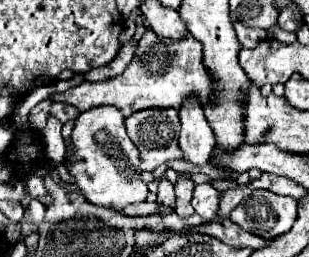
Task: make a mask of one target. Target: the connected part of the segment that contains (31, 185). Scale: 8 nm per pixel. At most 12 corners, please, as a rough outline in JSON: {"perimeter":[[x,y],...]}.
{"perimeter":[[30,175],[25,186],[32,198],[47,194],[44,178]]}

